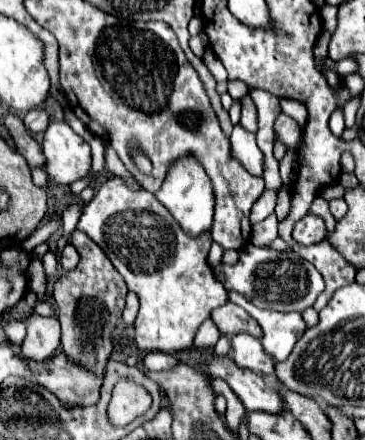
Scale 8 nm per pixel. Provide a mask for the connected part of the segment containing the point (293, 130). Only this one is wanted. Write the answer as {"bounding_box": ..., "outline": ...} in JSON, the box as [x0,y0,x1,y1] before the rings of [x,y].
{"bounding_box":[275,113,301,151],"outline":[[[279,113],[277,121],[275,121],[275,133],[287,145],[287,151],[293,151],[295,149],[295,143],[299,141],[299,135],[301,135],[297,121],[291,119],[285,113]]]}

